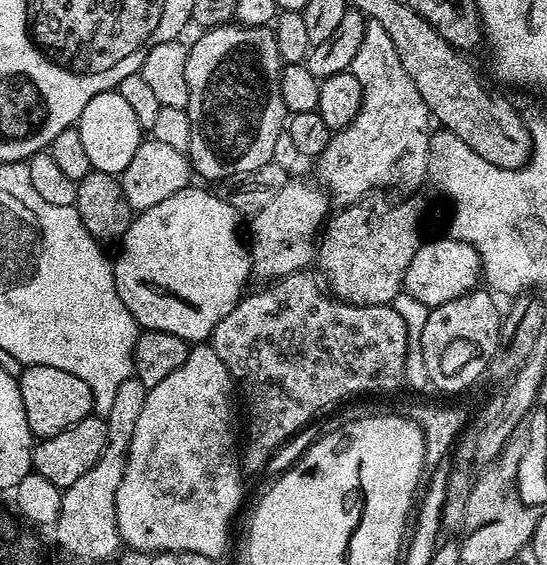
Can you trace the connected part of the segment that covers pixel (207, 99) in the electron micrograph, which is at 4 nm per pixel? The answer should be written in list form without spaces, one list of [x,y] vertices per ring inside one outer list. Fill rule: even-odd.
[[[233,21],[225,27],[215,27],[197,34],[196,44],[188,48],[186,57],[186,85],[188,86],[187,113],[190,121],[190,145],[187,156],[193,172],[204,179],[232,179],[243,177],[262,165],[273,162],[274,143],[285,130],[286,112],[280,96],[278,72],[282,64],[272,57],[265,67],[260,67],[256,54],[260,47],[276,46],[276,33],[271,26],[246,27]]]

